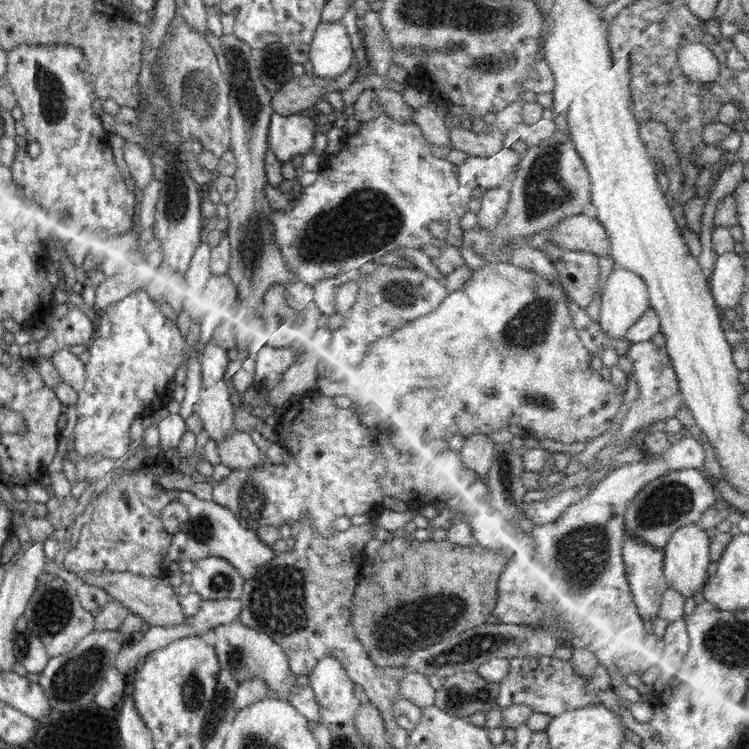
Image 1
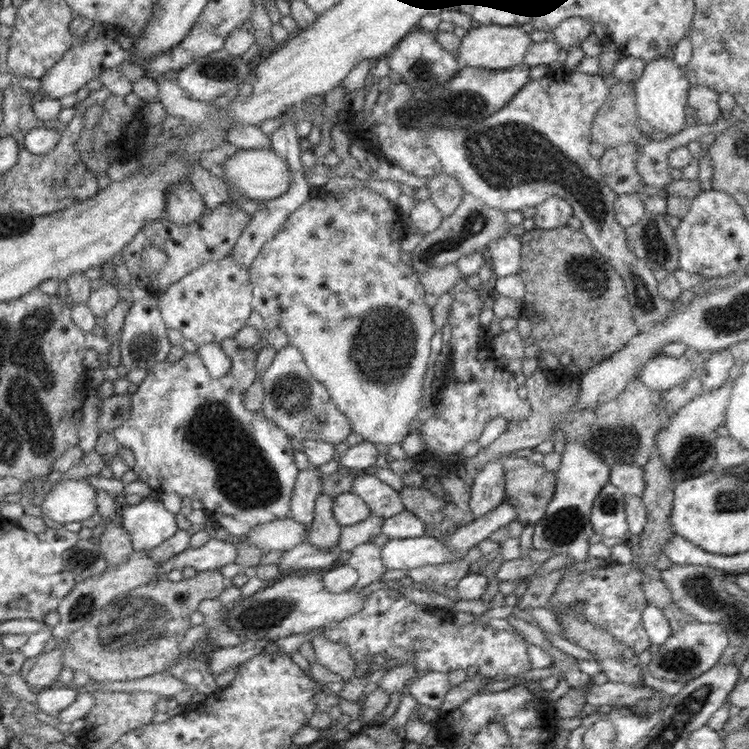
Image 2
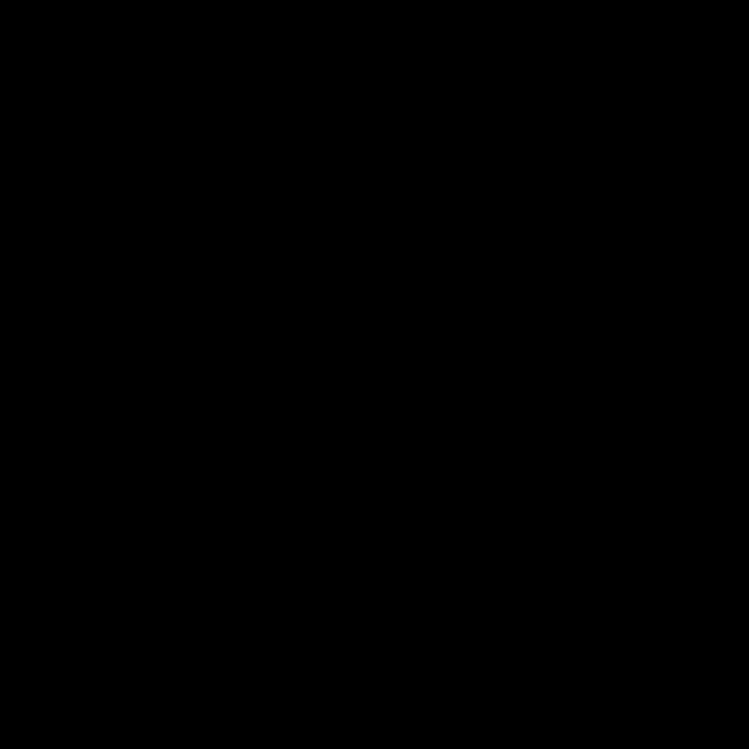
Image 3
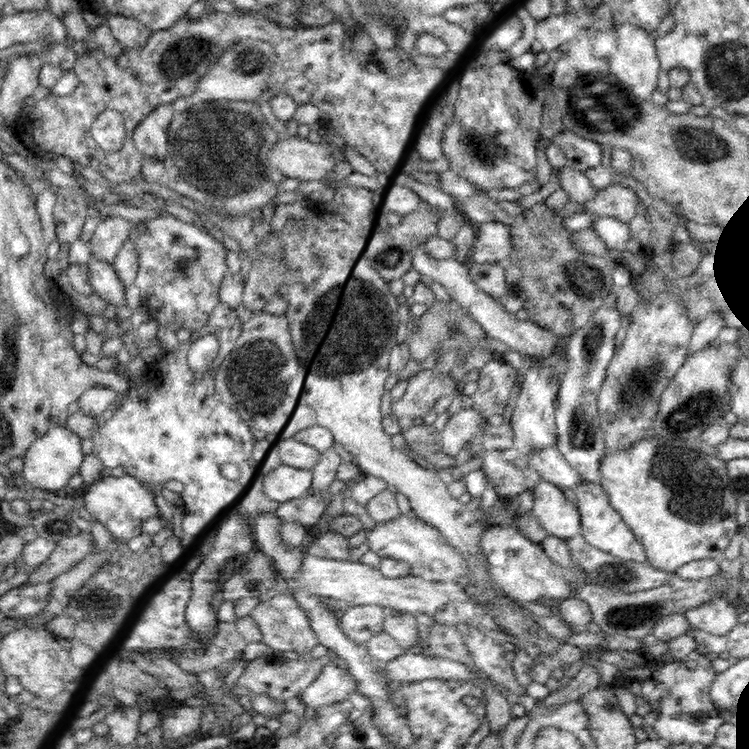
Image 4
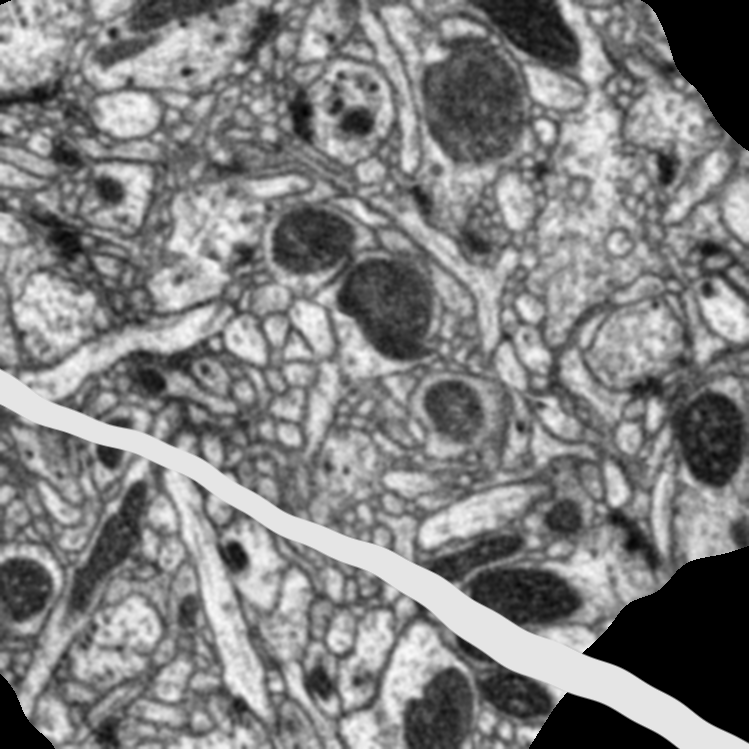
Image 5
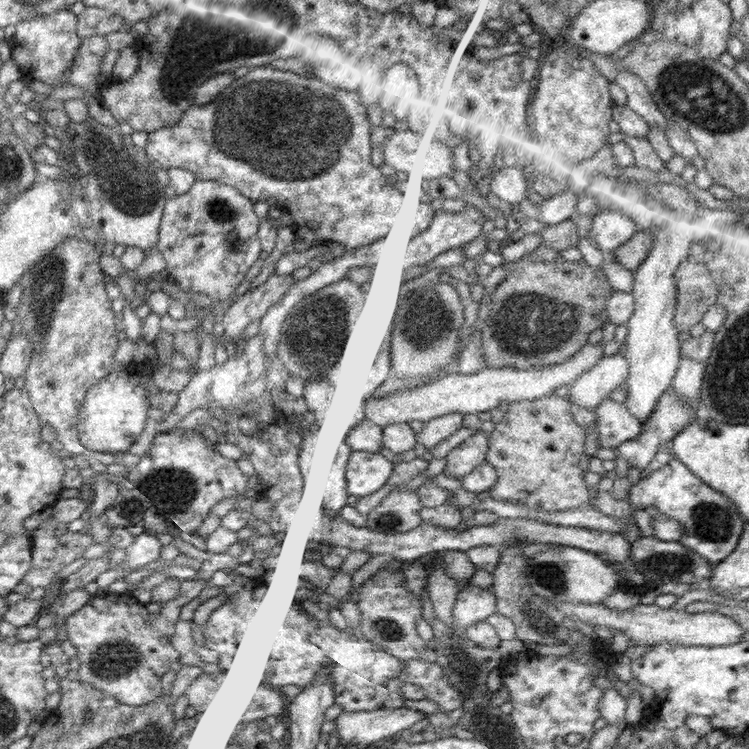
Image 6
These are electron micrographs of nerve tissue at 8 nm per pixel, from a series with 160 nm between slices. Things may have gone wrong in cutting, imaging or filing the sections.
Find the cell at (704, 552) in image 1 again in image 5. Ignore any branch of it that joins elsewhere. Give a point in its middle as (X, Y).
(725, 311)

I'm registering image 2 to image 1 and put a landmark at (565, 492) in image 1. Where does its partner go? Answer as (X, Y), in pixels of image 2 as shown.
(444, 183)

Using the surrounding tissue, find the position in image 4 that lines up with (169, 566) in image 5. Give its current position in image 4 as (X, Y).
(416, 635)

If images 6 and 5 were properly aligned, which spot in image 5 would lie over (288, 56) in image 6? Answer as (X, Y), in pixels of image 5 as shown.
(537, 70)

